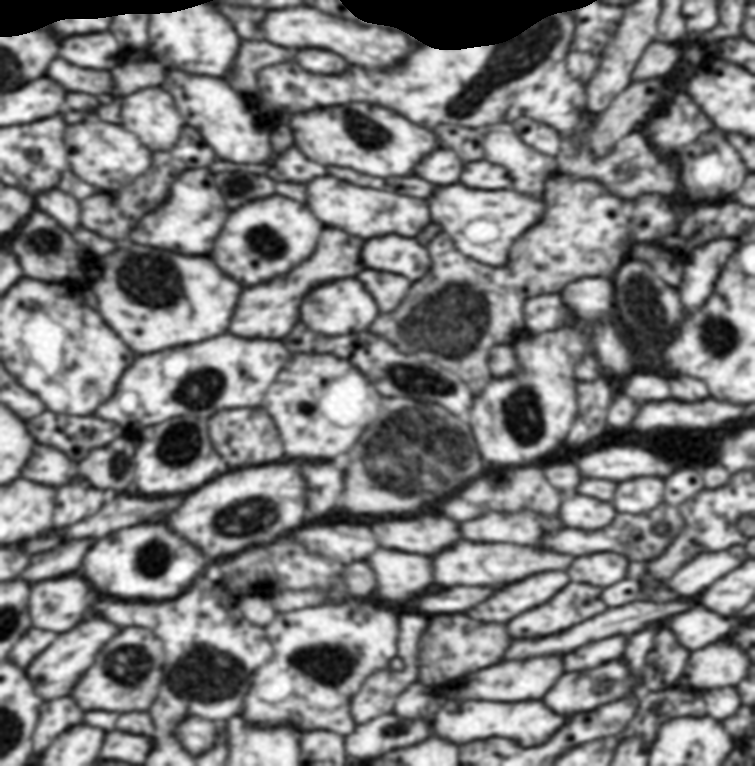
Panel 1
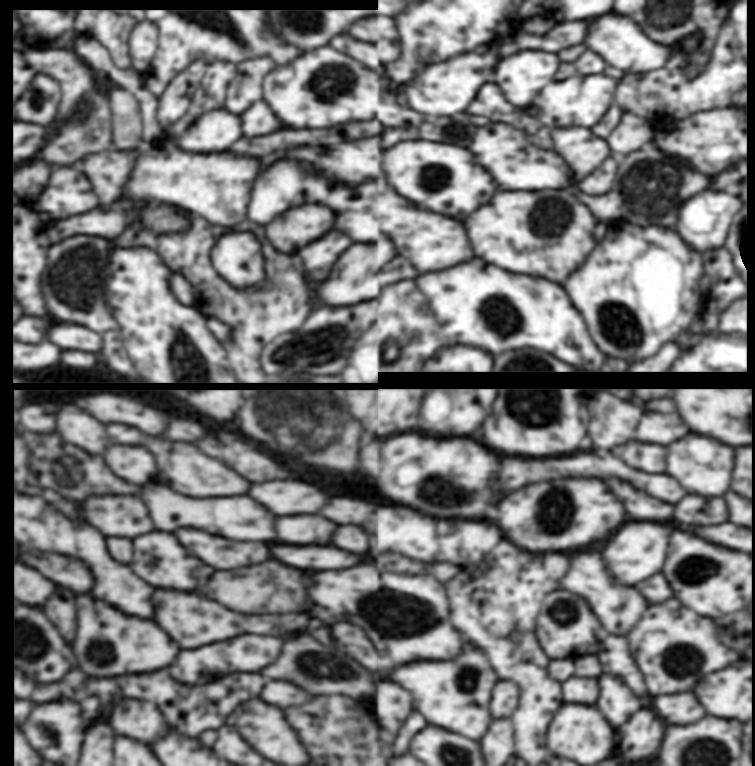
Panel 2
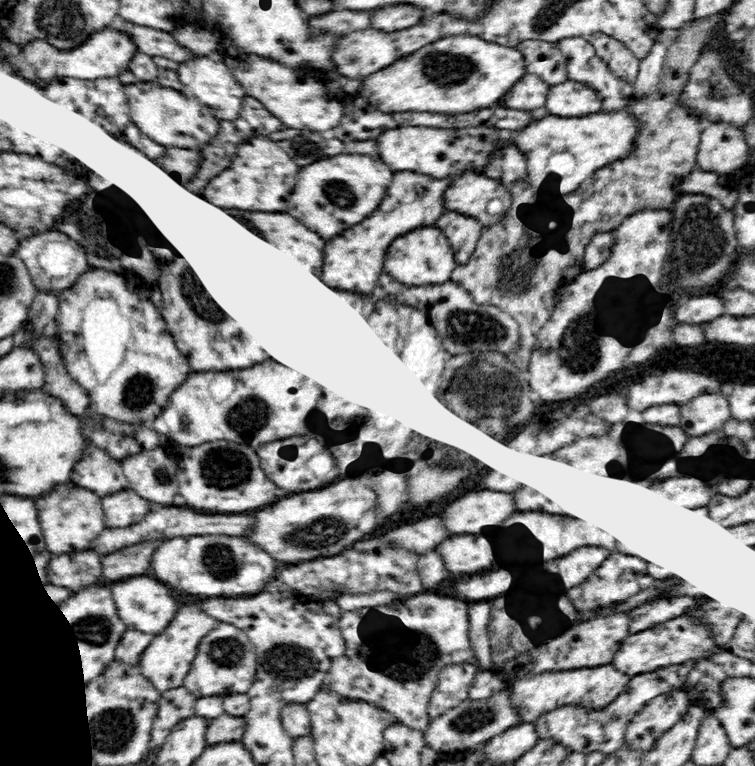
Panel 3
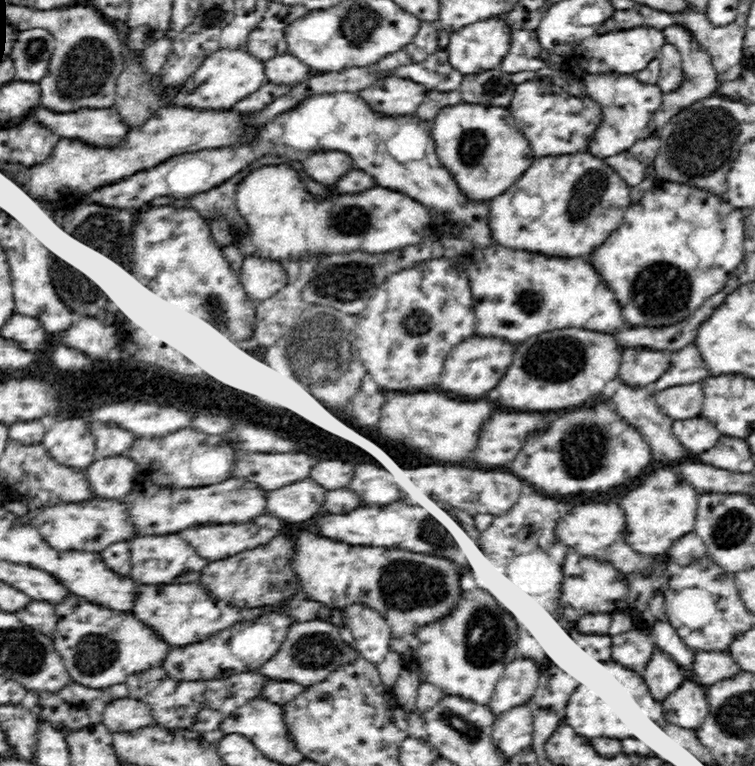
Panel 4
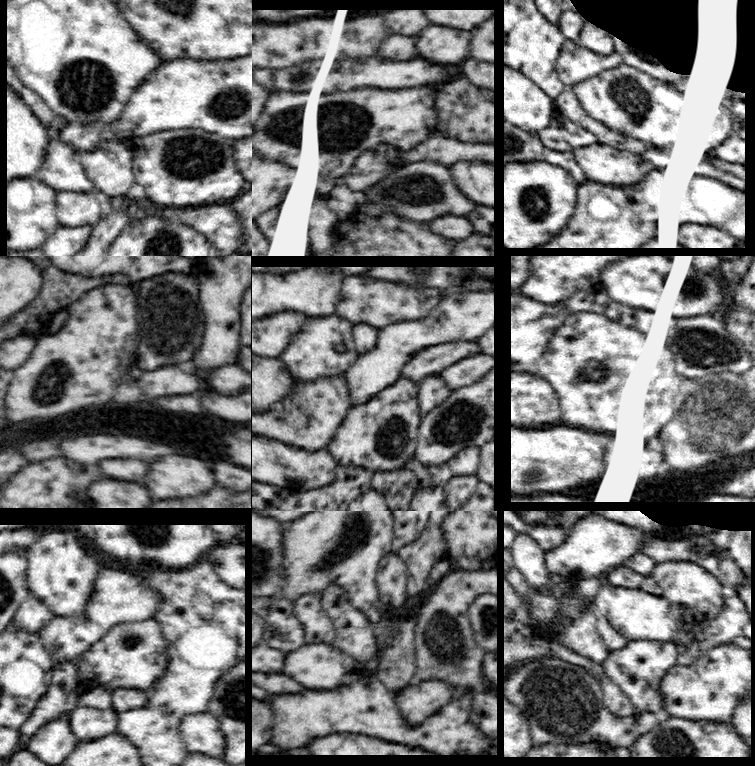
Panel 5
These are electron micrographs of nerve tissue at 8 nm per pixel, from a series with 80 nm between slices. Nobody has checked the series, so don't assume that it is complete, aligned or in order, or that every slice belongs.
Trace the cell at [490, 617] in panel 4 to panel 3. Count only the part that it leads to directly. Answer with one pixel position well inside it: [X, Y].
[348, 733]

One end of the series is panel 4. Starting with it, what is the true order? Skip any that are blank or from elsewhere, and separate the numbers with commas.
4, 5, 2, 3, 1

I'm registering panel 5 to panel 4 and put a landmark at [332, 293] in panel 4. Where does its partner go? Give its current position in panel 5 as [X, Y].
[715, 357]

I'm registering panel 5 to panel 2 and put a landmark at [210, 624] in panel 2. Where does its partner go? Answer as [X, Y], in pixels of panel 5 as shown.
[289, 427]

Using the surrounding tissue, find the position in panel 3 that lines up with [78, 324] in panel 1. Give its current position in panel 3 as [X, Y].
[137, 323]

